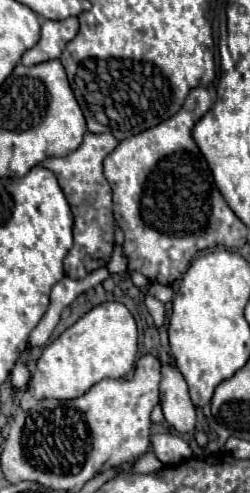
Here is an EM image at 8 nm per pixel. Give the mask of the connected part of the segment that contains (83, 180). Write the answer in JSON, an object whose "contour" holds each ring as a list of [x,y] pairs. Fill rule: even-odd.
{"contour":[[[85,133],[83,143],[69,155],[49,157],[41,165],[55,173],[59,187],[63,189],[73,211],[73,239],[75,245],[67,253],[63,265],[65,275],[71,279],[83,279],[91,271],[105,267],[113,251],[113,213],[111,213],[111,189],[103,177],[103,159],[117,147],[117,139],[111,133]]]}

